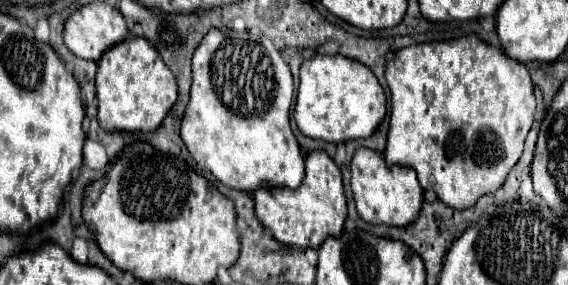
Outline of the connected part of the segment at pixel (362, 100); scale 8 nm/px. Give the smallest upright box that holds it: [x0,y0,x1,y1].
[295,54,387,142]

